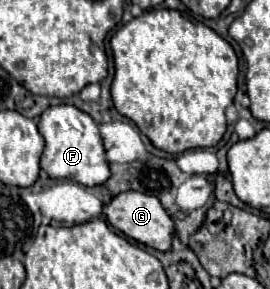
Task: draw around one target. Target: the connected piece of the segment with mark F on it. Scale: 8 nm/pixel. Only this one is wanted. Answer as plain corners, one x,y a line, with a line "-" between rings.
70,104
52,106
40,116
38,130
46,140
46,148
40,158
40,168
50,178
74,180
82,186
100,186
110,178
110,168
106,160
106,150
98,132
98,124
86,112

